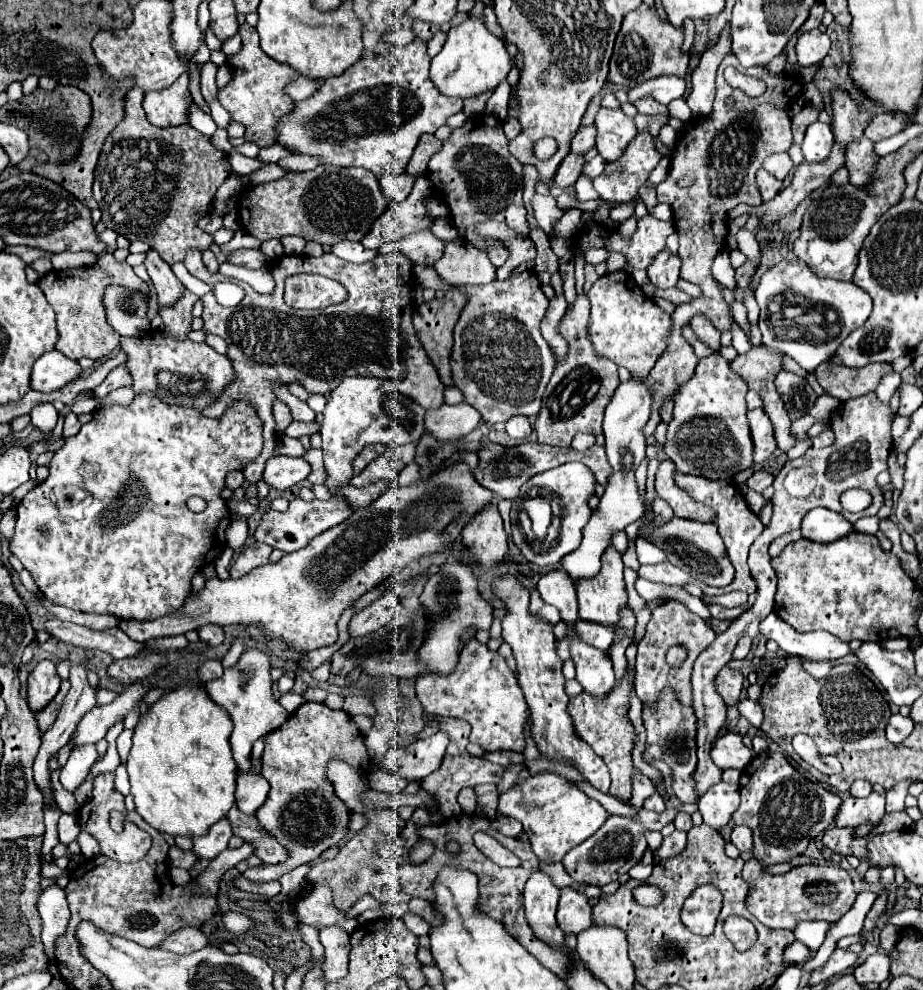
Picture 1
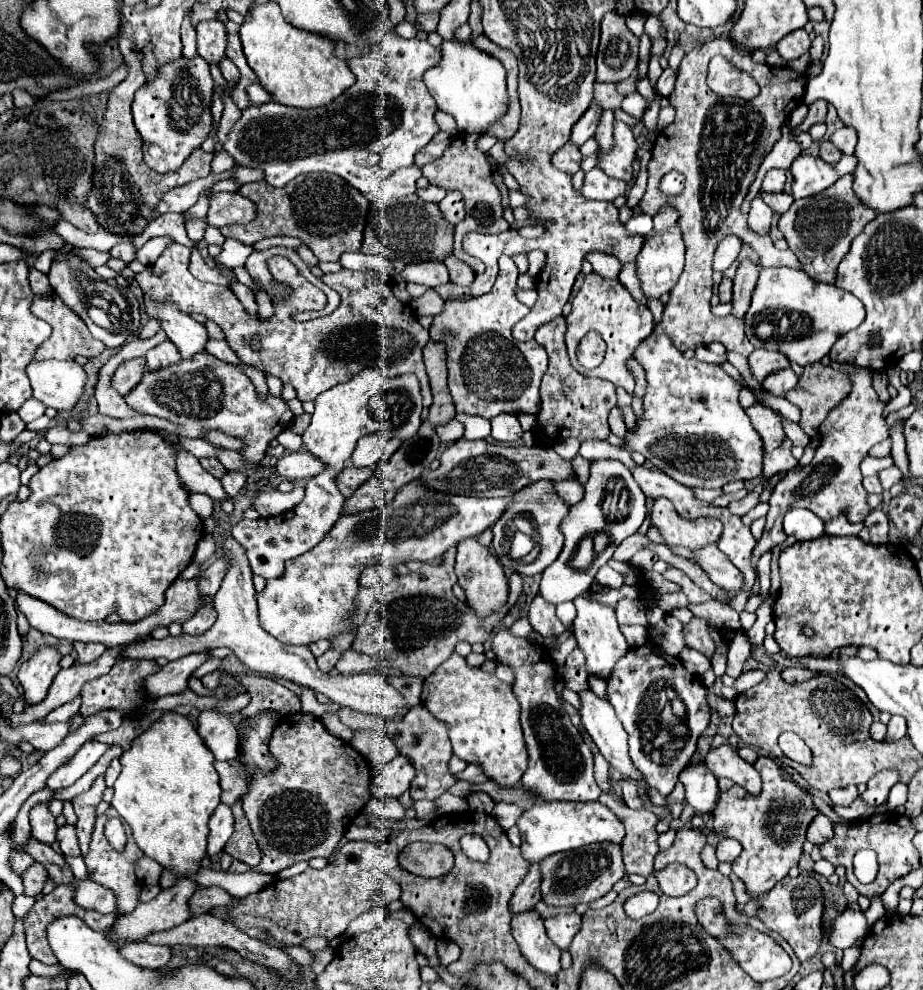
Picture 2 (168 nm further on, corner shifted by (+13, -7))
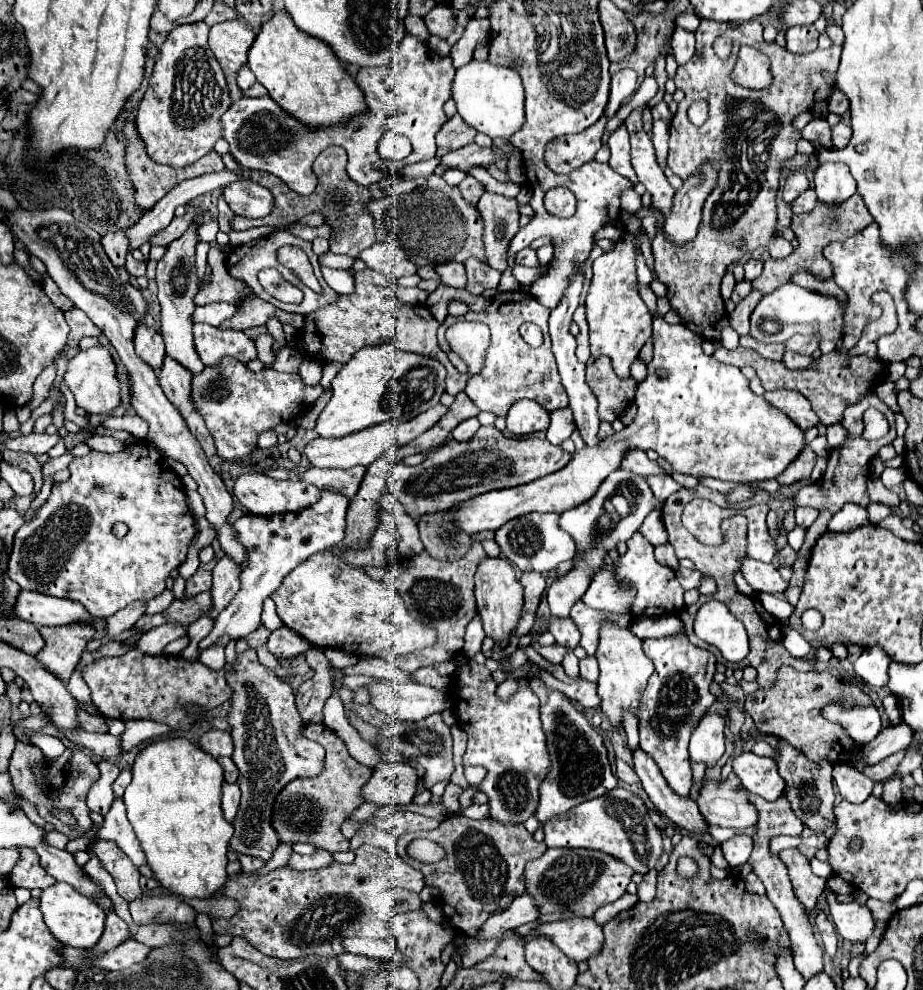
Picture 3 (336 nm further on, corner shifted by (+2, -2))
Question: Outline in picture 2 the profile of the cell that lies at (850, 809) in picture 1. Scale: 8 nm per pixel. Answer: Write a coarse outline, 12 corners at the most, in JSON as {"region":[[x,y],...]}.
{"region":[[882,770],[870,782],[862,798],[884,804],[898,782],[898,770]]}

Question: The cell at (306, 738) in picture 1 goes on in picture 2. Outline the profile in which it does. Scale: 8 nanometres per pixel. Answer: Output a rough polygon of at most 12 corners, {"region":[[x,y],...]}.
{"region":[[316,716],[280,718],[244,812],[278,874],[334,854],[370,766]]}

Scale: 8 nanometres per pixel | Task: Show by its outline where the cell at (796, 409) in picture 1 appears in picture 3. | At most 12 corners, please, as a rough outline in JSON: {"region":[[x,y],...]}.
{"region":[[783,355],[783,365],[793,371],[807,369],[813,359],[807,355]]}

